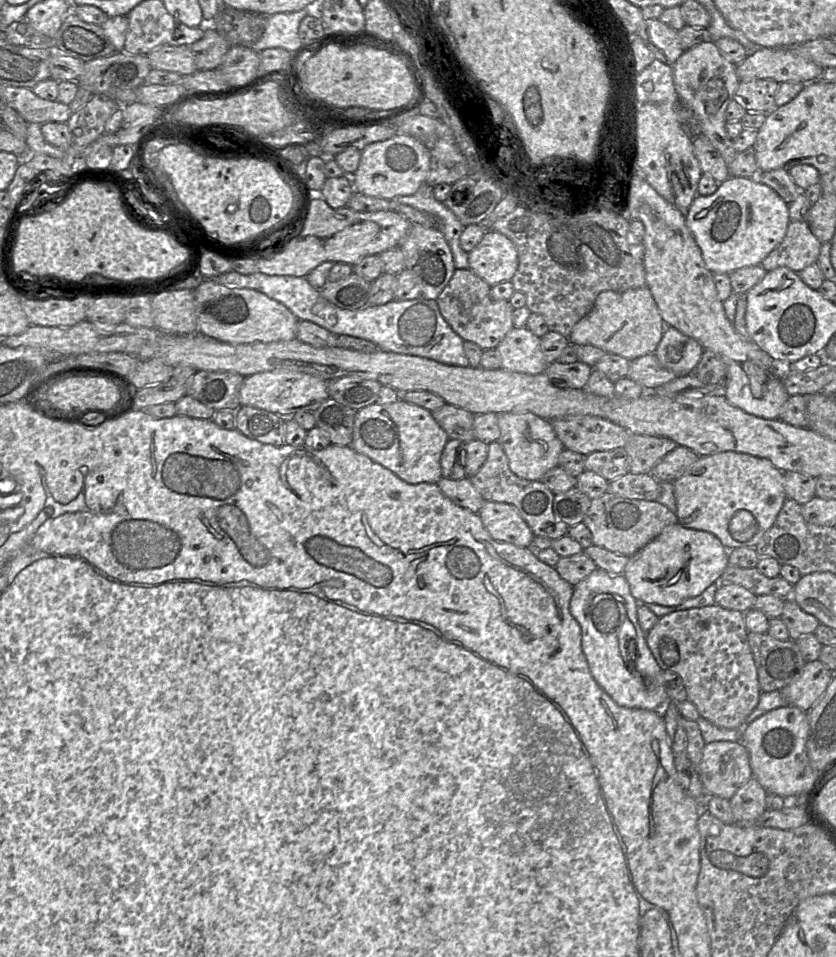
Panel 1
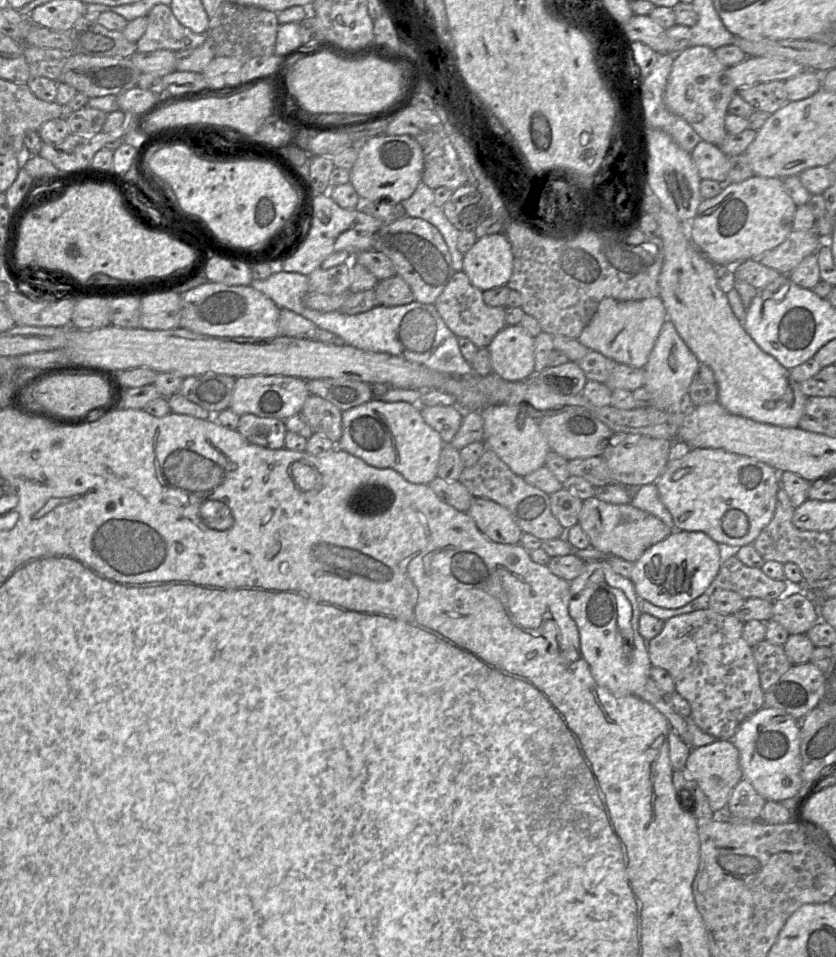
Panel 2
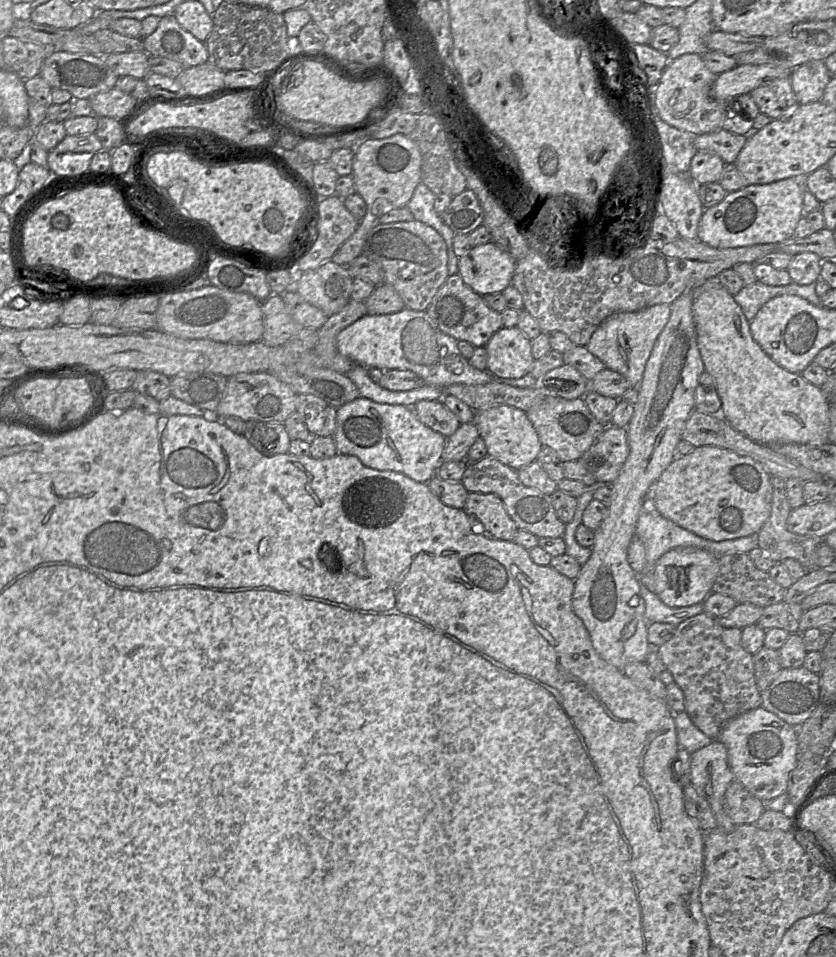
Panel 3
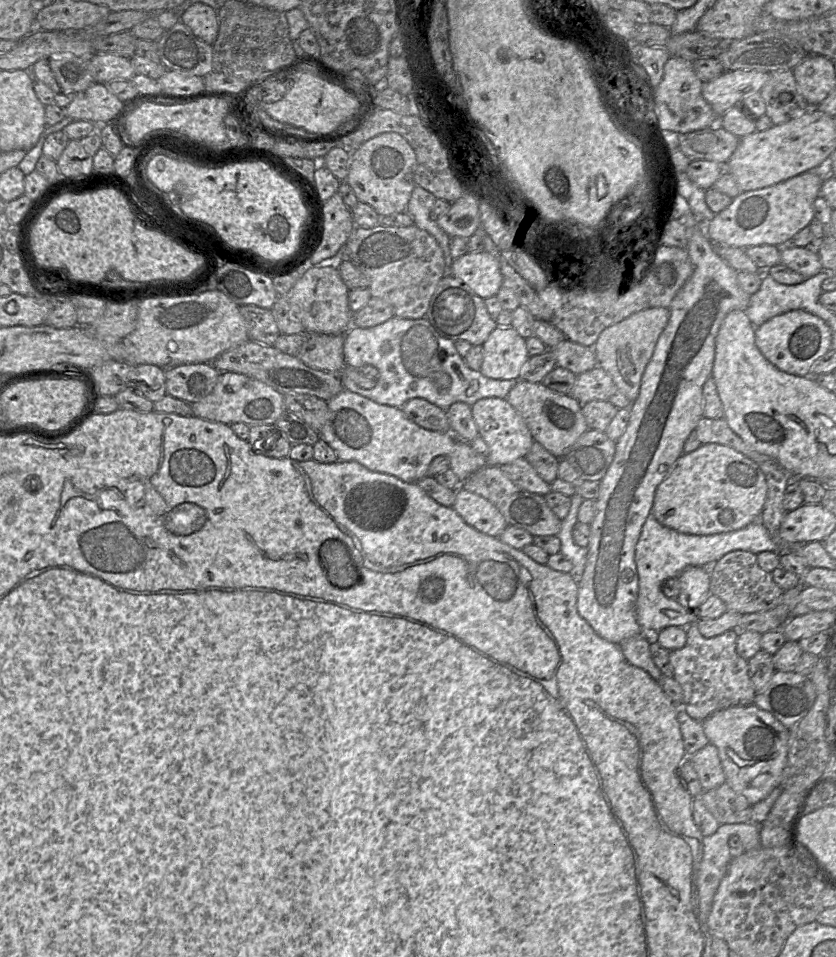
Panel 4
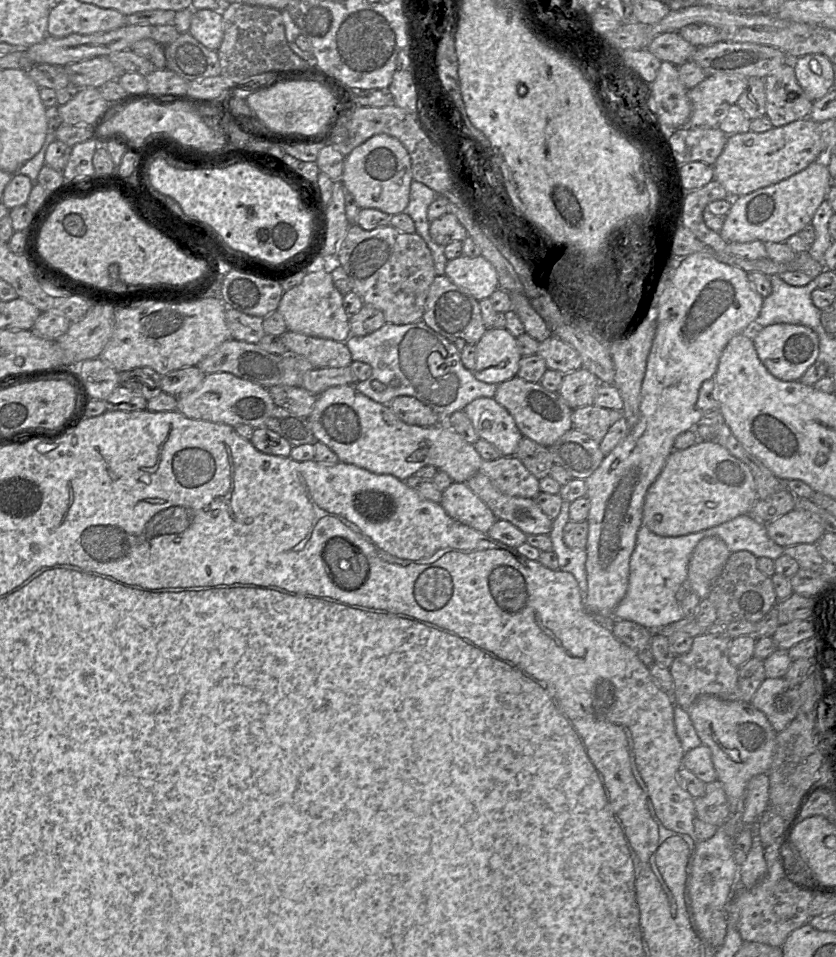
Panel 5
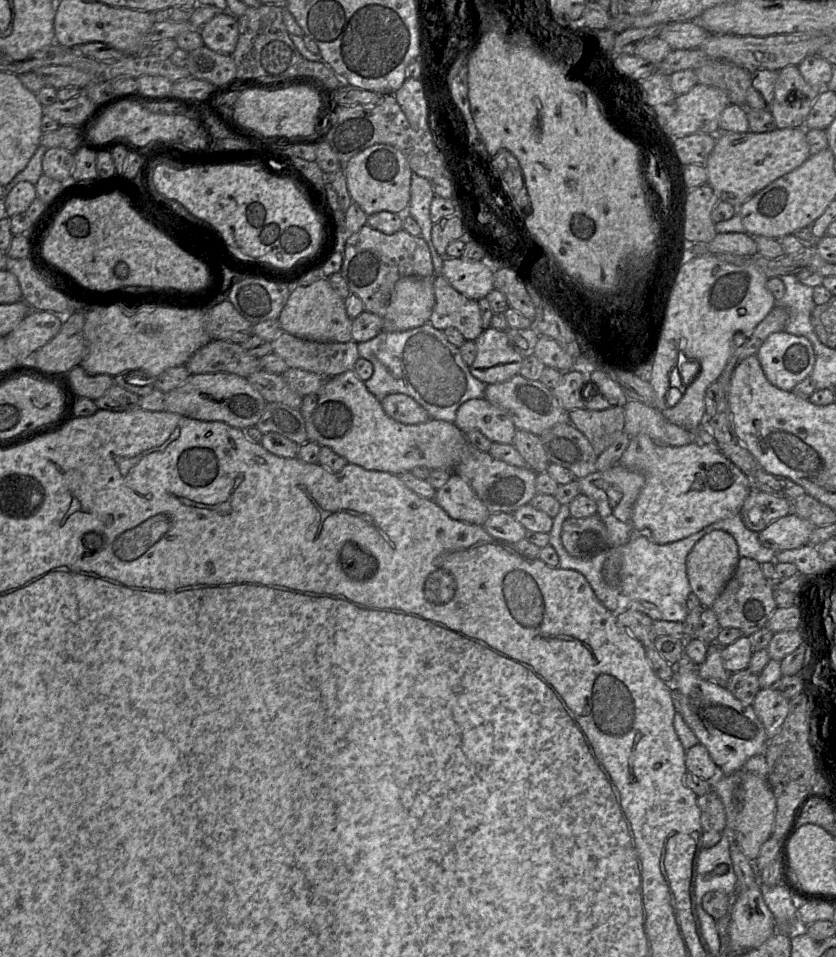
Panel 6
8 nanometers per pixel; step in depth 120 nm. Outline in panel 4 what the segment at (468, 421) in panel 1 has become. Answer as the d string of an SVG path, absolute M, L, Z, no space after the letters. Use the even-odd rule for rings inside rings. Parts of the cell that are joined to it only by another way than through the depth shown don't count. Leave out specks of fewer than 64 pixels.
M423 398L408 400L401 408L405 415L424 429L439 432L450 432L446 410Z

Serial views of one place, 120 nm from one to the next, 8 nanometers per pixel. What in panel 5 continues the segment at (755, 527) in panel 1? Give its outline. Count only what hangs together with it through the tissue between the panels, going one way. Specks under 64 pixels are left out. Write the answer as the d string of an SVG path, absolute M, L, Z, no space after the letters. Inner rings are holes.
M699 440L686 449L674 449L668 456L660 475L646 493L642 525L659 536L687 535L749 514L757 500L757 487L750 468L718 442Z

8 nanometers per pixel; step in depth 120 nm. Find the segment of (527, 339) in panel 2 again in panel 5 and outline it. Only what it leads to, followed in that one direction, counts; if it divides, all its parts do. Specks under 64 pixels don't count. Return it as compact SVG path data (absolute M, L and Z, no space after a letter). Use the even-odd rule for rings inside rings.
M491 327L486 329L476 344L476 363L472 373L480 381L500 384L517 376L521 358L522 355L518 350L516 337L506 328Z

